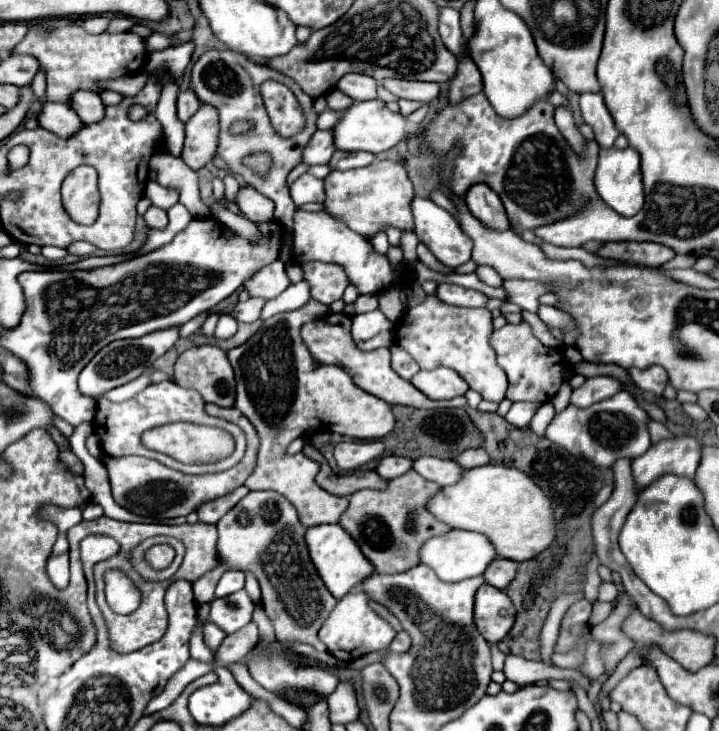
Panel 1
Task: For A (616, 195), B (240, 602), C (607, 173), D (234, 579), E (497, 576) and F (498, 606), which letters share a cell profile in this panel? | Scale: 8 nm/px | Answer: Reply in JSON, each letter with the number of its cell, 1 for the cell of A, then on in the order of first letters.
{"A":1,"B":2,"C":1,"D":3,"E":4,"F":5}

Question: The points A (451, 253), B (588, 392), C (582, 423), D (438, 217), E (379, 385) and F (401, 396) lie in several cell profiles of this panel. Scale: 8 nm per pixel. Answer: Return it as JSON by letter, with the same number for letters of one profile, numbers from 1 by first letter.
{"A":1,"B":2,"C":3,"D":1,"E":4,"F":4}

